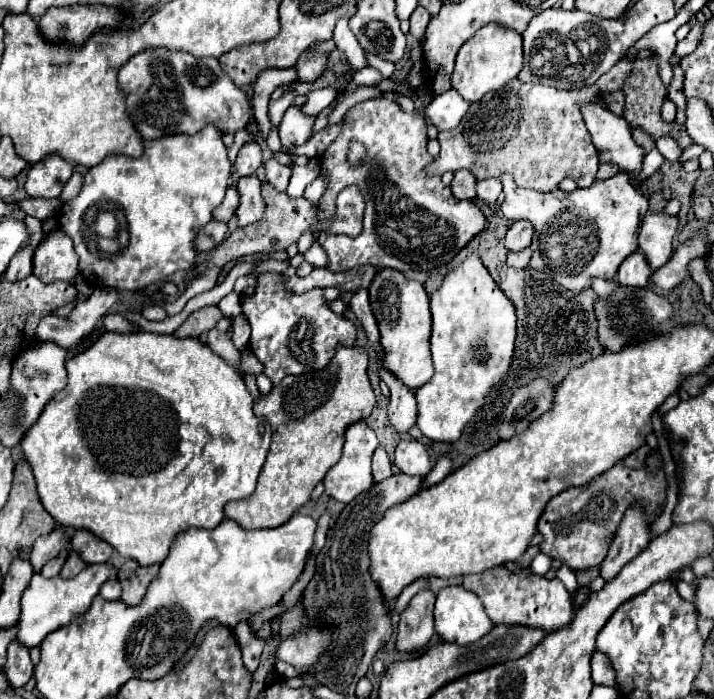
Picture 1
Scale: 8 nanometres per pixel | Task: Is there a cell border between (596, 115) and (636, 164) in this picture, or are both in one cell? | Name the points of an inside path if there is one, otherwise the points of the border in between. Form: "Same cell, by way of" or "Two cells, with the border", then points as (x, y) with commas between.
Same cell, by way of (620, 135)

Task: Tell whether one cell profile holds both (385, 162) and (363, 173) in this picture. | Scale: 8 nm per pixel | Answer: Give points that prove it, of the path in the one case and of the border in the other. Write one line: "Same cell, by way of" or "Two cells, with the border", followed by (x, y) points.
Same cell, by way of (373, 167)

